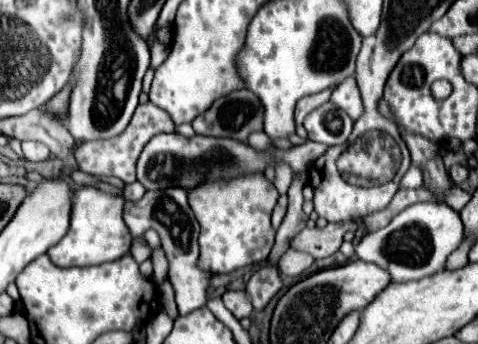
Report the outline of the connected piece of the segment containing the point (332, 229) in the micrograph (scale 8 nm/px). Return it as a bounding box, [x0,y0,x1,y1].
[292,223,368,259]

